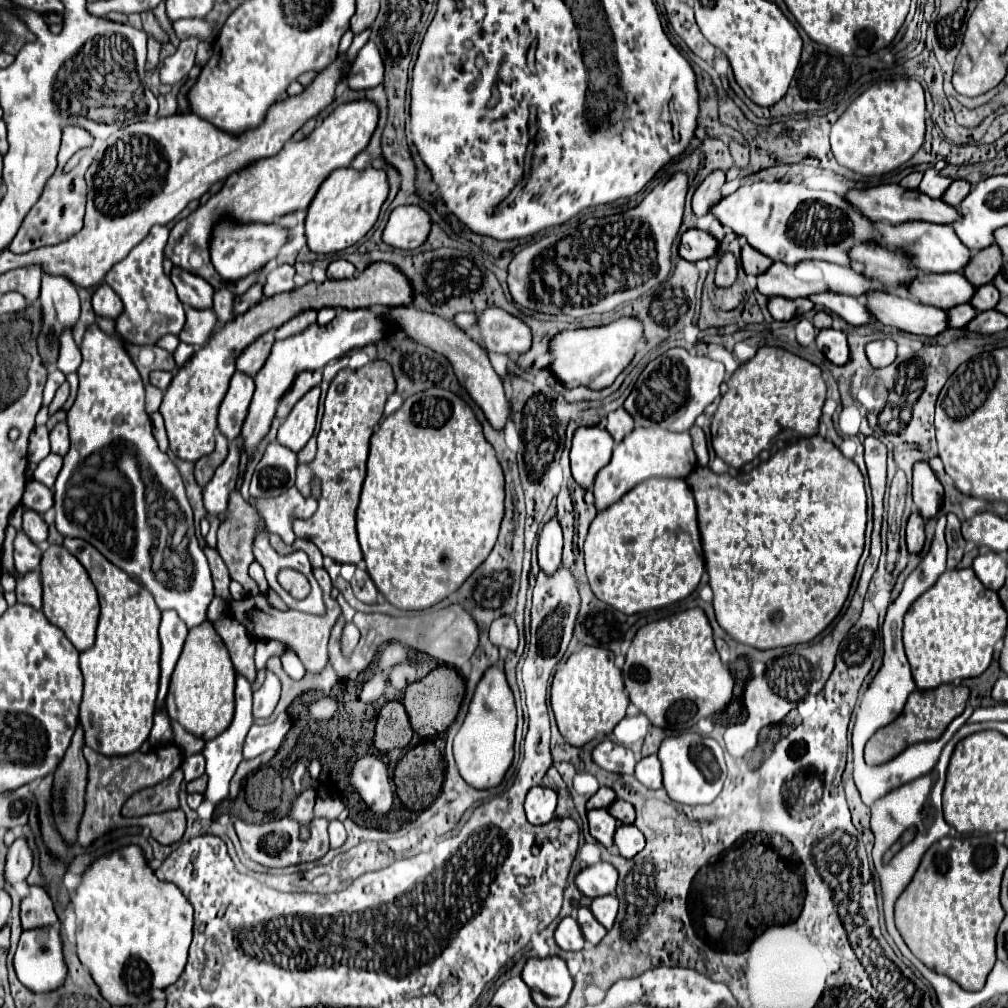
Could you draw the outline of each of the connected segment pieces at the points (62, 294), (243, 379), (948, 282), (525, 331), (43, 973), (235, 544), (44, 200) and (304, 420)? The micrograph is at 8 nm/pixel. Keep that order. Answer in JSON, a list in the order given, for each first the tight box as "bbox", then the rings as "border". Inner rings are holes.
[{"bbox":[37,276,79,370],"border":[[[43,276],[39,304],[43,322],[37,336],[39,354],[47,370],[55,370],[59,356],[59,336],[63,330],[73,330],[79,320],[79,296],[75,286],[63,276]]]},{"bbox":[217,372,255,440],"border":[[[241,372],[233,374],[229,390],[221,402],[217,417],[218,429],[229,440],[235,440],[241,434],[241,426],[247,416],[253,390],[255,390],[255,382],[251,376],[241,374]]]},{"bbox":[909,274,975,310],"border":[[[919,274],[909,284],[909,294],[923,304],[951,310],[951,306],[959,306],[971,302],[975,294],[975,286],[961,274]]]},{"bbox":[479,308,531,354],"border":[[[489,308],[481,312],[479,330],[483,346],[491,352],[523,354],[531,348],[531,328],[523,320],[501,308]]]},{"bbox":[15,926,67,992],"border":[[[43,926],[37,930],[23,930],[19,938],[19,948],[15,952],[15,972],[17,978],[33,992],[51,992],[63,984],[67,978],[67,966],[63,962],[61,938],[55,926]]]},{"bbox":[217,491,261,596],"border":[[[232,491],[232,495],[229,496],[229,504],[227,504],[227,512],[225,512],[225,520],[221,522],[221,526],[219,526],[219,530],[217,530],[217,552],[221,554],[223,562],[227,564],[231,580],[237,580],[237,582],[243,586],[244,594],[247,596],[255,596],[259,593],[257,584],[255,584],[255,582],[251,580],[251,576],[247,574],[251,562],[255,560],[255,558],[253,558],[251,544],[253,544],[255,534],[259,532],[259,530],[257,530],[259,526],[261,526],[261,522],[259,522],[257,512],[247,504],[247,500],[241,498],[239,491]]]},{"bbox":[9,156,93,254],"border":[[[83,156],[81,162],[69,174],[55,172],[49,178],[41,198],[29,210],[29,214],[25,216],[17,236],[13,238],[13,242],[9,246],[9,250],[13,254],[23,254],[23,252],[29,252],[29,250],[35,250],[35,248],[41,248],[41,246],[53,246],[53,244],[65,242],[67,238],[71,238],[73,234],[77,234],[83,228],[85,196],[87,196],[87,186],[85,186],[83,176],[85,176],[85,170],[89,168],[91,160],[93,160],[91,156]]]},{"bbox":[277,386,319,452],"border":[[[319,386],[309,390],[291,410],[287,420],[281,424],[277,432],[277,442],[299,452],[307,440],[313,436],[315,418],[317,418],[317,404],[319,404]]]}]

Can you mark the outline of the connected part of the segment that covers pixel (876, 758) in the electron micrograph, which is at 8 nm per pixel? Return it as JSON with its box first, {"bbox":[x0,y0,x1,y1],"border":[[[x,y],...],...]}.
{"bbox":[865,684,969,764],"border":[[[941,684],[939,688],[933,688],[933,690],[921,690],[921,692],[915,690],[909,696],[901,716],[895,722],[879,728],[869,738],[869,742],[865,746],[865,762],[867,764],[885,764],[885,762],[893,760],[897,754],[901,754],[911,744],[925,742],[925,740],[939,740],[941,734],[945,732],[945,728],[949,726],[949,722],[965,710],[967,698],[969,698],[967,686]]]}

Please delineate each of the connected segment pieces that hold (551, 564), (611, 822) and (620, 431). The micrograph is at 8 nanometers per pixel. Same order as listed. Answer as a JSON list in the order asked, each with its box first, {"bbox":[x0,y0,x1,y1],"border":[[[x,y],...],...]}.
[{"bbox":[539,516,563,572],"border":[[[553,516],[541,530],[539,536],[539,566],[545,572],[555,572],[561,564],[561,552],[563,552],[563,530],[561,524],[557,520],[557,516]]]},{"bbox":[587,810,617,848],"border":[[[589,810],[587,820],[589,820],[589,834],[605,848],[611,848],[617,820],[607,810]]]},{"bbox":[607,408,633,442],"border":[[[617,408],[607,416],[607,430],[615,442],[621,442],[633,430],[633,418],[627,414],[625,408]]]}]

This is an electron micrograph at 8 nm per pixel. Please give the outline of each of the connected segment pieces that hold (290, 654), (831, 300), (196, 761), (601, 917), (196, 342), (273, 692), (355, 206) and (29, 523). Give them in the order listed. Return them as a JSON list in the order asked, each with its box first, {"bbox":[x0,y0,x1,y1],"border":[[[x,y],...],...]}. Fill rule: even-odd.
[{"bbox":[281,648,305,680],"border":[[[285,648],[285,652],[281,654],[281,662],[283,662],[283,670],[293,678],[293,680],[301,680],[305,676],[305,666],[301,664],[301,660],[297,658],[297,654],[289,648]]]},{"bbox":[807,290,873,326],"border":[[[825,290],[823,294],[811,294],[811,296],[807,296],[807,298],[809,298],[817,308],[821,308],[821,310],[831,310],[833,314],[841,316],[841,318],[843,318],[845,322],[849,322],[849,324],[859,326],[859,324],[865,324],[865,322],[873,320],[871,314],[867,312],[867,308],[865,308],[859,300],[855,300],[855,298],[847,296],[847,294],[833,294],[831,290]]]},{"bbox":[181,754,205,782],"border":[[[201,754],[195,756],[187,756],[183,766],[181,766],[183,774],[185,774],[185,782],[191,782],[195,778],[199,778],[205,772],[205,758]]]},{"bbox":[591,896,617,930],"border":[[[599,896],[591,902],[591,912],[593,916],[607,928],[611,930],[615,916],[617,916],[617,896]]]},{"bbox":[179,308,217,346],"border":[[[187,308],[187,322],[183,332],[179,334],[179,340],[191,346],[203,346],[209,340],[215,322],[217,322],[217,316],[213,308],[207,308],[207,310]]]},{"bbox":[253,672,281,718],"border":[[[267,672],[263,686],[253,694],[253,718],[269,718],[281,694],[281,682],[273,672]]]},{"bbox":[305,168,389,254],"border":[[[337,168],[315,194],[307,218],[305,218],[305,236],[307,244],[317,254],[329,254],[345,250],[357,244],[377,222],[383,202],[389,196],[387,172],[377,168],[353,170],[353,168]]]},{"bbox":[23,510,47,542],"border":[[[25,510],[23,514],[23,532],[35,542],[43,542],[47,540],[47,524],[41,518],[41,514],[35,514],[33,510]]]}]

